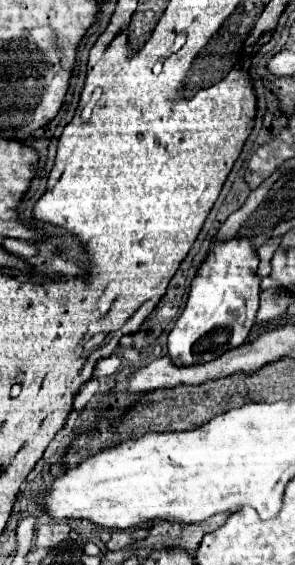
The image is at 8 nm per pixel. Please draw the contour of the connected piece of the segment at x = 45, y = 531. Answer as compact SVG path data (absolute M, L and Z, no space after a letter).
M64 524L64 526L40 526L36 530L36 536L34 536L34 542L36 546L40 548L54 548L56 544L64 542L70 534L70 526Z

